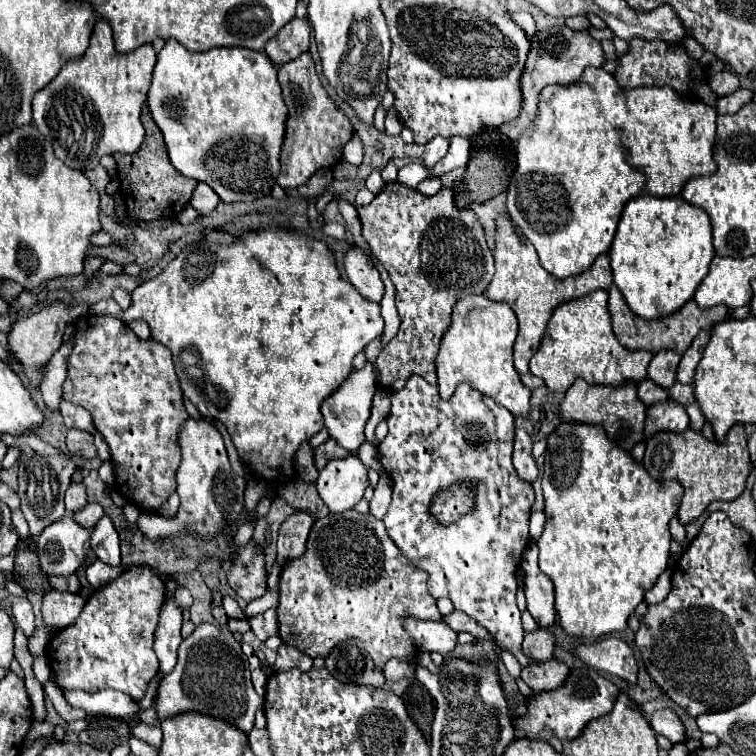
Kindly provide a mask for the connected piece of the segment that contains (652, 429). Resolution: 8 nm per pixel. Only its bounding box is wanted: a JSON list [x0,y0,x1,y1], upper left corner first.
[644,402,690,436]

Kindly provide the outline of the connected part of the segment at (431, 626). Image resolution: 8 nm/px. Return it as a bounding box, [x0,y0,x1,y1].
[404,618,456,656]

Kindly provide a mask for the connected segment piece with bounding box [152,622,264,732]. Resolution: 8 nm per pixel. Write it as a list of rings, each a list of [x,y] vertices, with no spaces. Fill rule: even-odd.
[[[204,622],[198,624],[186,640],[182,640],[178,648],[178,662],[174,670],[160,680],[152,708],[160,721],[180,712],[198,710],[250,732],[254,728],[254,714],[262,708],[262,702],[264,700],[254,692],[242,644],[232,636],[232,632]]]

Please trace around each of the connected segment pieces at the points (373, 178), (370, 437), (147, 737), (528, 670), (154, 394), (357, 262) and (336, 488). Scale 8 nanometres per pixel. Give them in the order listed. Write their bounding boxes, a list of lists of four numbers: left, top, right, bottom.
[[365,170,385,195],[366,390,390,446],[132,724,162,749],[522,660,570,690],[62,314,188,512],[346,246,384,302],[316,454,368,512]]

